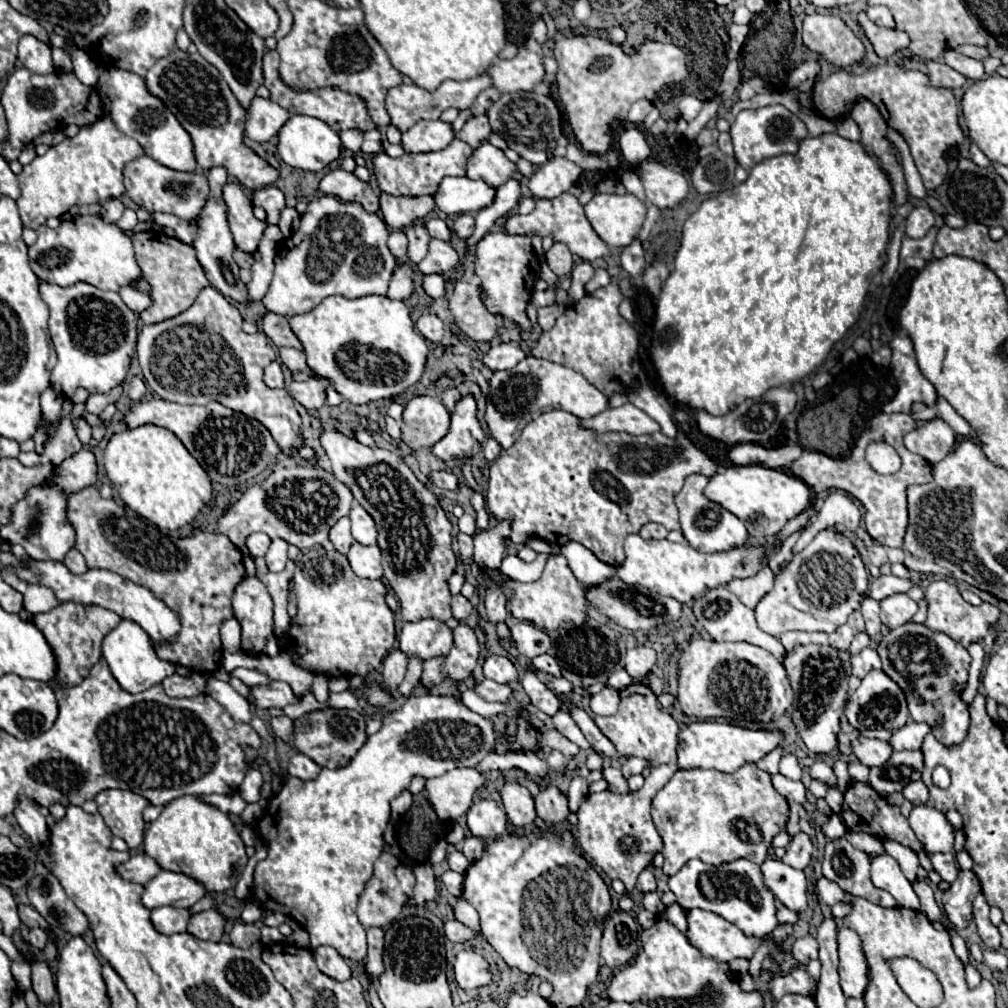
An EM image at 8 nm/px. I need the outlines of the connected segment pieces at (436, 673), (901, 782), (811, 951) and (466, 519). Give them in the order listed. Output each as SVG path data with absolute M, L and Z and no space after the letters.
M432 658L428 662L424 662L424 674L422 674L422 682L426 684L426 688L432 688L434 684L442 682L444 676L440 672L440 666L442 666L444 658Z
M920 750L892 752L884 766L870 770L868 782L880 796L888 796L892 792L900 792L908 782L920 780L922 768L924 756L920 754Z
M804 936L804 938L796 940L790 954L800 966L806 966L810 960L816 960L818 958L818 942L816 942L816 938L814 936Z
M464 514L458 519L458 527L460 532L472 536L476 529L475 517Z

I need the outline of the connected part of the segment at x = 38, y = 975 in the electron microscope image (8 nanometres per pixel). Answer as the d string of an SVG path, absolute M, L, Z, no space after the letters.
M36 960L32 964L32 988L40 1000L40 1004L52 1004L56 996L54 976L44 960Z

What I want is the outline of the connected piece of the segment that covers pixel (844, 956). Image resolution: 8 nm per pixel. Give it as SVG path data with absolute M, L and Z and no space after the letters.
M842 926L838 930L838 974L840 974L840 986L846 996L862 998L866 984L868 984L868 964L864 958L864 952L860 950L860 938L856 938L854 930L848 930Z

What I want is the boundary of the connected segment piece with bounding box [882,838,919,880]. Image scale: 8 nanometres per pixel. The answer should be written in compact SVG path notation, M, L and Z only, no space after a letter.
M882 838L882 844L884 844L884 850L900 864L904 876L908 880L914 880L917 878L917 870L919 867L919 860L916 852L900 842L894 842L890 838Z

